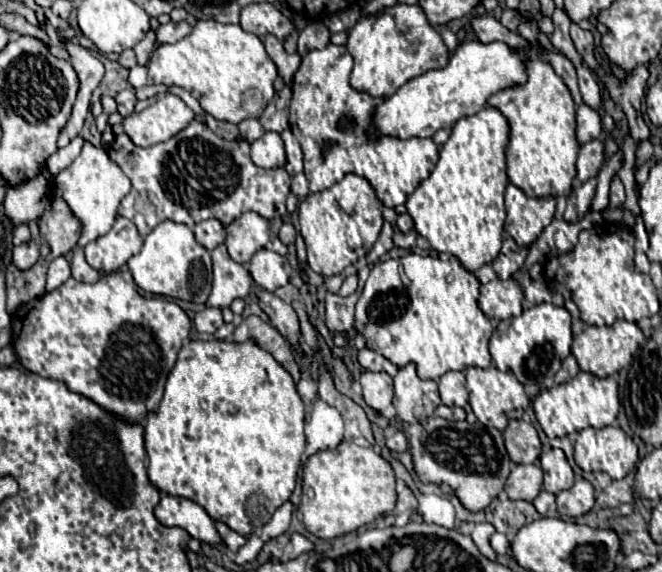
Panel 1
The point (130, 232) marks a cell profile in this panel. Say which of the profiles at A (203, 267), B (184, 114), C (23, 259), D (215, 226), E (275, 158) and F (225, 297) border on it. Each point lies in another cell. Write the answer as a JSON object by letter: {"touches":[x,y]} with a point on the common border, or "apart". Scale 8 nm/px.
{"A":{"touches":[136,253]},"B":"apart","C":"apart","D":"apart","E":"apart","F":"apart"}

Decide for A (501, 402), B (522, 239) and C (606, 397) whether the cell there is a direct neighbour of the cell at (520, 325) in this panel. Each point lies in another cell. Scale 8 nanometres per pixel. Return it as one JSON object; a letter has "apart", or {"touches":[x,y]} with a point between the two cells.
{"A":{"touches":[512,373]},"B":"apart","C":{"touches":[548,388]}}

